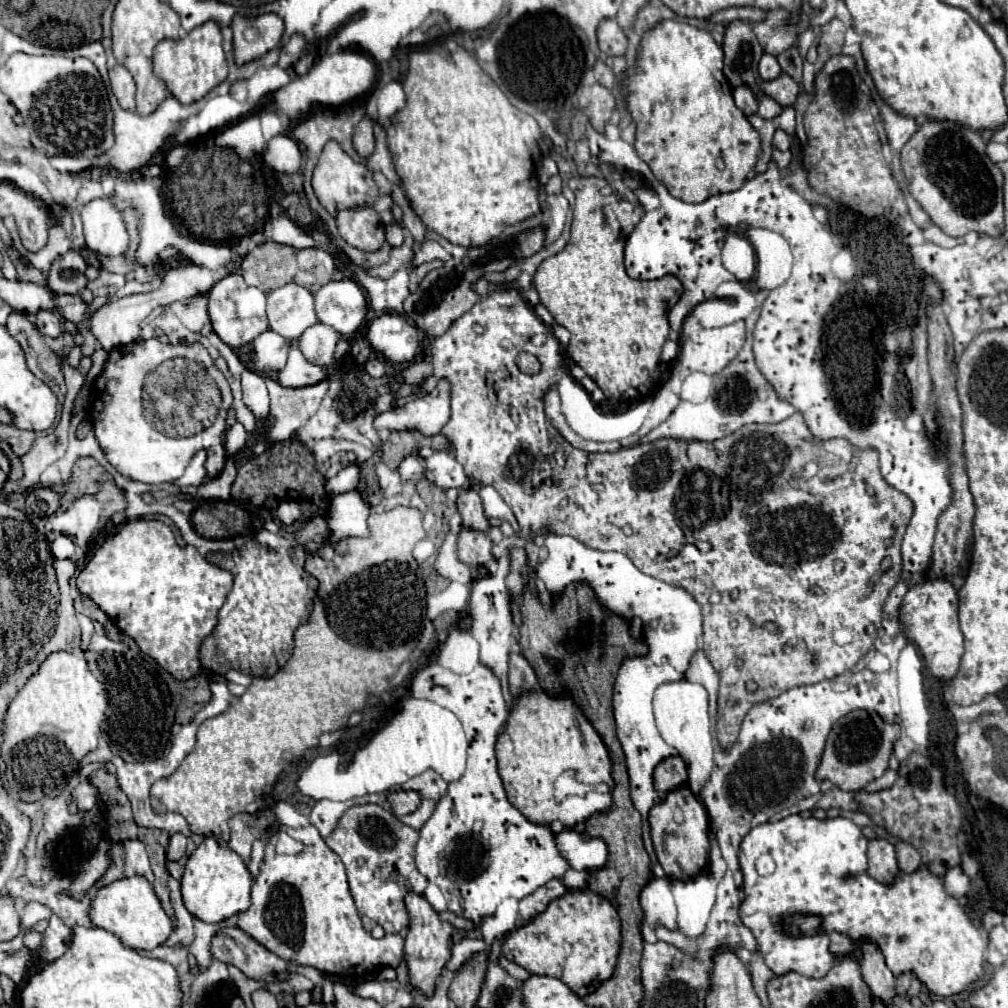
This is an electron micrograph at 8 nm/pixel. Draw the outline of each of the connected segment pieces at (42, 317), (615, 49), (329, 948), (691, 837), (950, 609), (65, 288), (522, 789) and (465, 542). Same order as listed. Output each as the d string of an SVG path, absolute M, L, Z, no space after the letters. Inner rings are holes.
M39 311L37 313L37 329L43 335L59 337L63 333L63 329L61 329L61 317L57 313L53 313L53 311Z
M603 19L599 23L597 39L603 55L623 55L627 51L627 37L615 19Z
M313 825L287 833L303 845L303 851L299 855L277 855L273 847L265 849L259 877L251 887L251 905L239 913L237 925L281 959L315 967L327 975L349 973L363 963L365 973L375 967L395 969L403 959L403 937L387 933L375 939L363 929L339 855L325 845Z
M687 785L669 791L667 797L649 811L649 825L659 863L671 879L687 879L703 871L709 859L709 817L703 803Z
M929 579L911 587L899 607L899 621L905 627L905 637L919 649L931 675L943 683L957 675L963 655L963 633L959 629L957 603L957 591L949 581Z
M67 251L51 263L47 285L55 293L79 293L85 289L85 261L79 251Z
M543 691L523 693L515 701L505 729L497 741L497 761L507 799L527 819L531 819L531 823L539 825L551 825L553 821L561 821L563 827L571 829L581 823L571 821L571 809L557 805L553 799L553 781L563 771L575 769L579 781L589 785L601 781L613 785L611 759L599 733L579 711L571 697L551 699Z
M463 527L459 533L459 543L457 543L457 553L463 563L469 565L483 565L489 561L491 555L491 539L483 531L475 531L469 527Z

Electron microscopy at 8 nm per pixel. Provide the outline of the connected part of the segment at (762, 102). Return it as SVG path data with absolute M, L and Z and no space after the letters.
M759 93L759 109L757 109L757 115L759 115L759 117L763 117L763 119L773 119L773 117L777 117L781 111L783 111L783 107L781 107L775 99Z

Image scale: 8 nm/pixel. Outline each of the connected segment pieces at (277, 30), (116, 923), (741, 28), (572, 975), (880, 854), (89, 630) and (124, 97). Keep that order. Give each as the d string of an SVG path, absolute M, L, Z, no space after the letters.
M267 13L255 19L235 15L231 29L235 63L245 65L279 45L283 35L283 19L275 13Z
M143 875L123 877L97 889L91 901L89 919L93 927L101 927L117 935L121 943L131 949L155 949L157 945L165 943L171 935L171 921L163 911L151 883Z
M731 21L725 29L723 51L725 51L723 73L731 81L731 85L733 87L747 85L755 93L759 93L761 77L757 71L757 63L763 55L763 49L751 29L751 23Z
M573 889L551 901L531 923L511 931L501 945L501 955L529 973L561 979L575 995L585 997L613 975L621 945L619 927L619 915L607 899L587 889Z
M873 839L869 841L869 875L877 879L879 883L891 885L895 881L895 875L899 873L897 859L895 859L895 849L889 841L885 839Z
M79 623L81 630L81 647L84 651L90 650L90 643L95 633L94 623Z
M115 65L109 71L109 79L111 79L111 91L117 97L119 105L125 111L135 111L135 81L131 73L123 65Z

